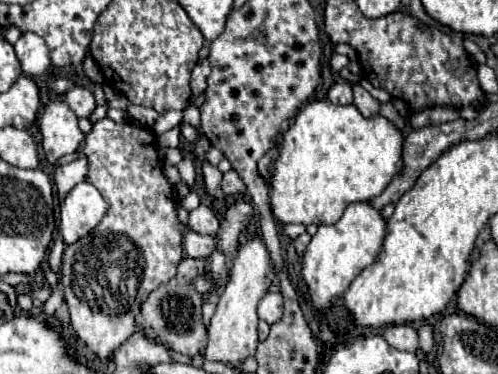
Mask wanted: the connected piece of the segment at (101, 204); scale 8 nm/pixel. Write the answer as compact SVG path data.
M89 181L75 185L61 206L59 233L67 245L91 233L107 213L107 203Z

